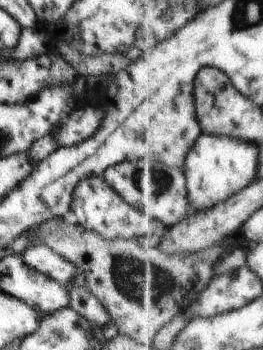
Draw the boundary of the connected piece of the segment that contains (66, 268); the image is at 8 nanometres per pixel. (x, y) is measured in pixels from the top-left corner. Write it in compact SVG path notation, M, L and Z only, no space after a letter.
M43 244L27 246L20 256L28 268L37 270L63 285L71 284L76 274L72 263Z

